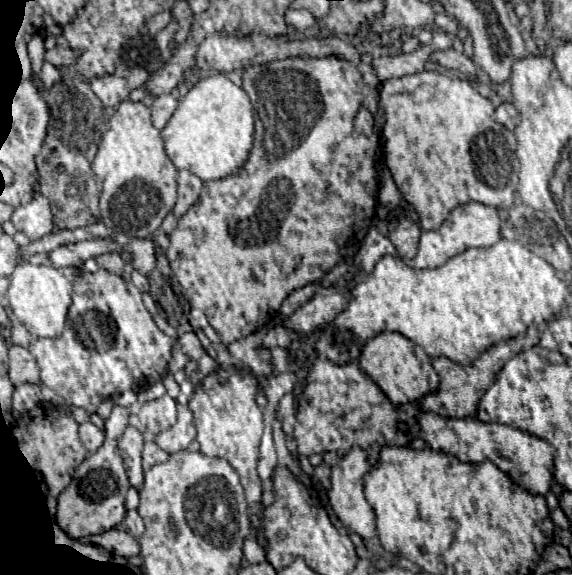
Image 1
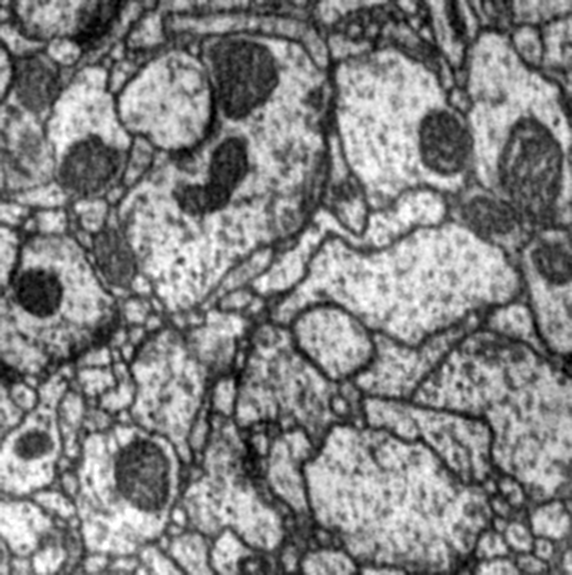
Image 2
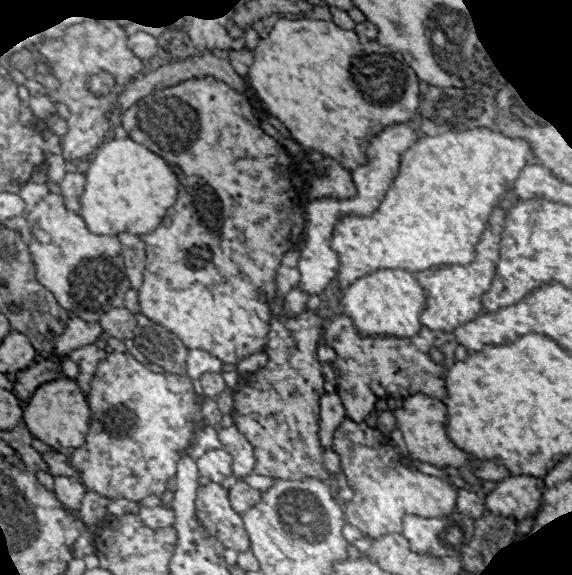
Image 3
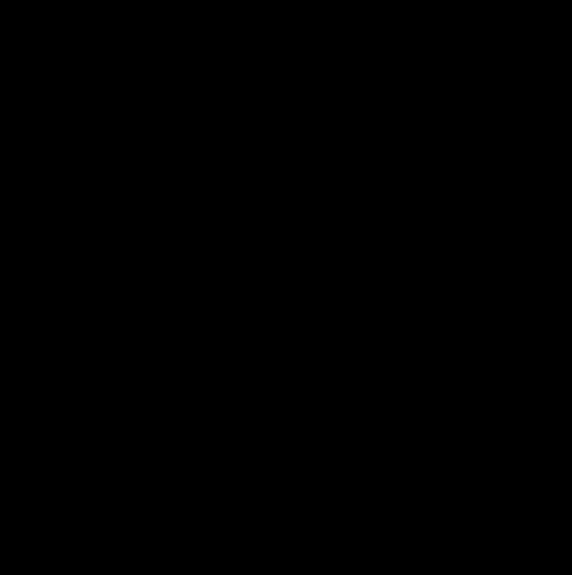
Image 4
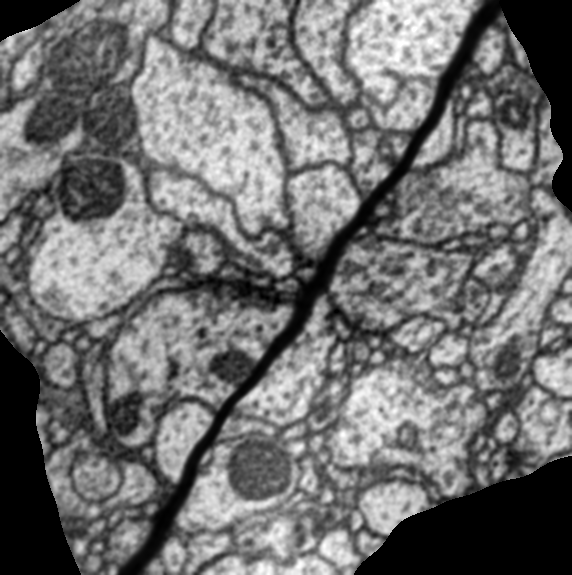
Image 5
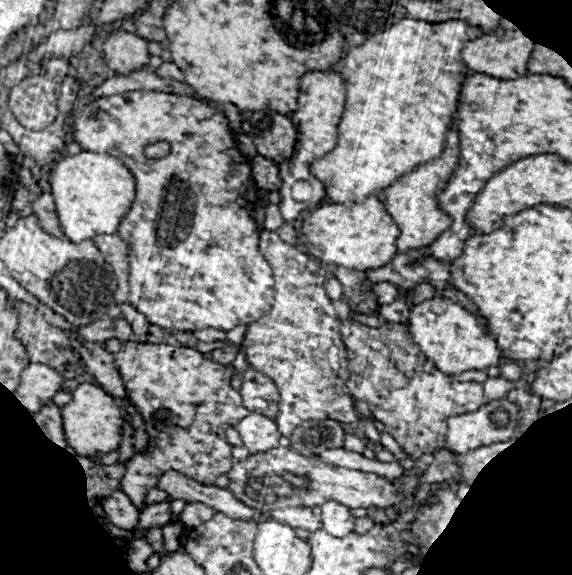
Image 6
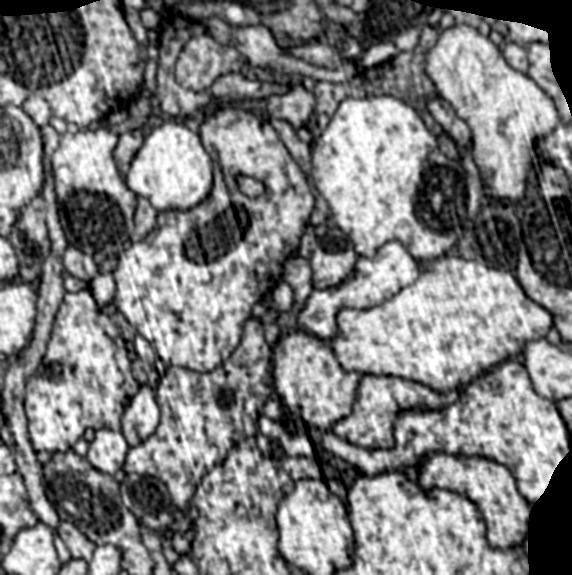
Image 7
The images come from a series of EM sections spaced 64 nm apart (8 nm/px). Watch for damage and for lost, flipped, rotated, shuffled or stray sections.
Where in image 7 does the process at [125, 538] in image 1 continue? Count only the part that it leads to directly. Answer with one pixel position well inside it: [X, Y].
[106, 564]

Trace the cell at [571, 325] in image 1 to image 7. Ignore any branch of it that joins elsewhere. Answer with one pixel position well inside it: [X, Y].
[557, 375]

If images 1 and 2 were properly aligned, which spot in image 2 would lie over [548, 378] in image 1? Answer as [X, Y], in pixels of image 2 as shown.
[487, 363]

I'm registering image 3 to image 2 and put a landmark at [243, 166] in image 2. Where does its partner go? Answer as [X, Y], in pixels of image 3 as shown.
[221, 204]

